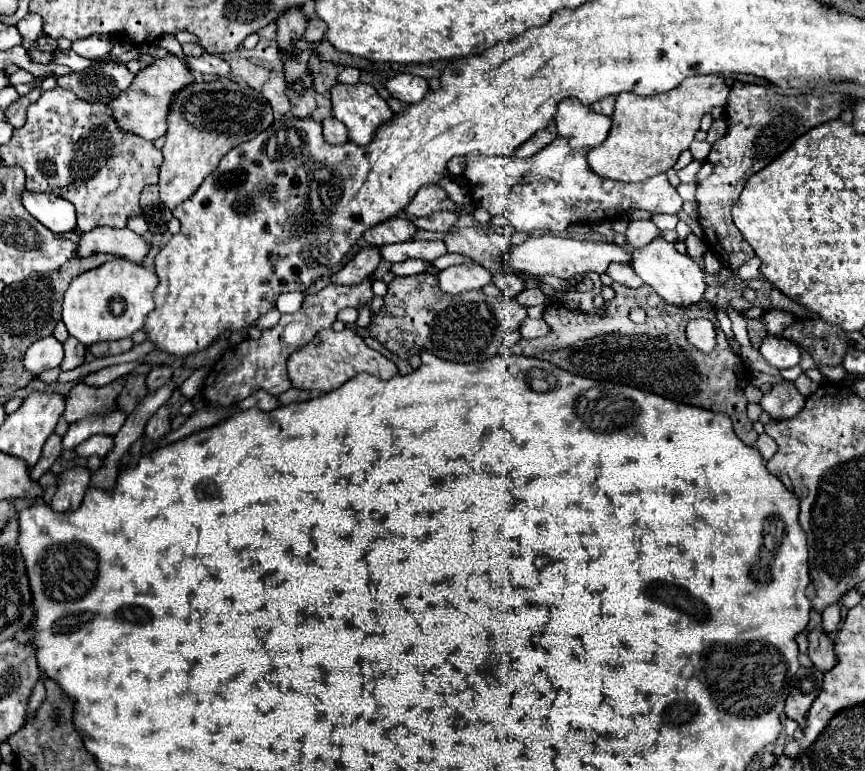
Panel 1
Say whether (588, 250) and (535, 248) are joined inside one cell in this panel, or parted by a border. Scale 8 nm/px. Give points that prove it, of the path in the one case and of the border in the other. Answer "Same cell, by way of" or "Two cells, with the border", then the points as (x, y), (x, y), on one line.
Same cell, by way of (562, 251)

